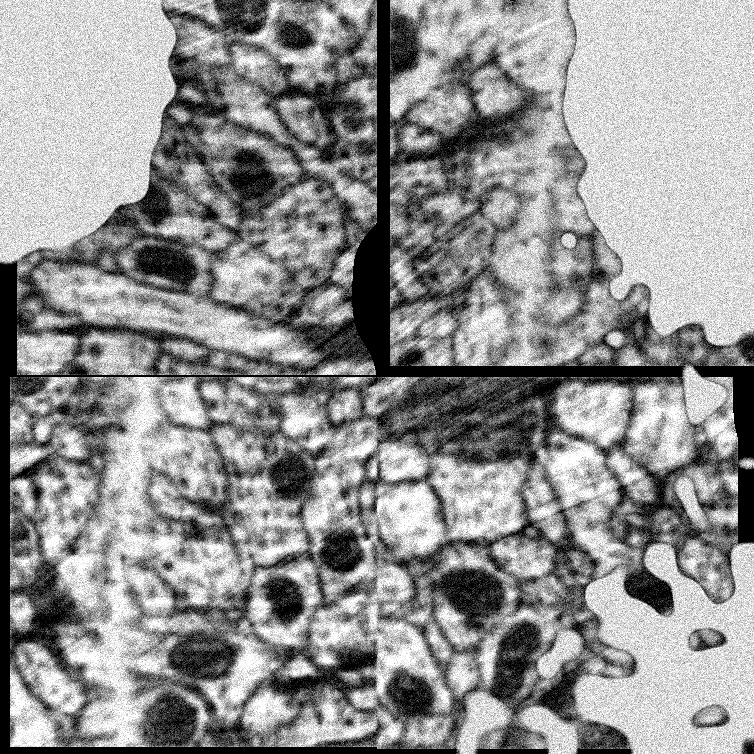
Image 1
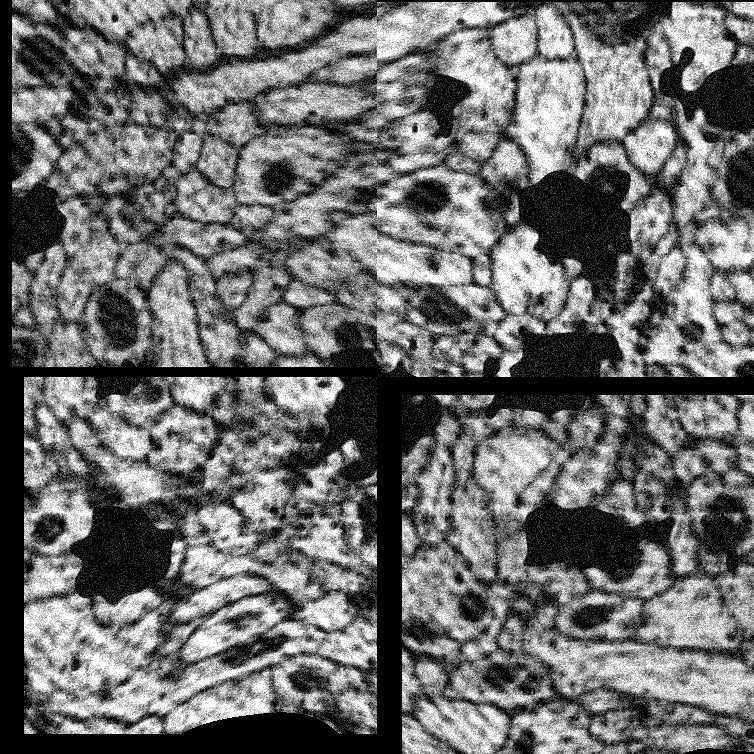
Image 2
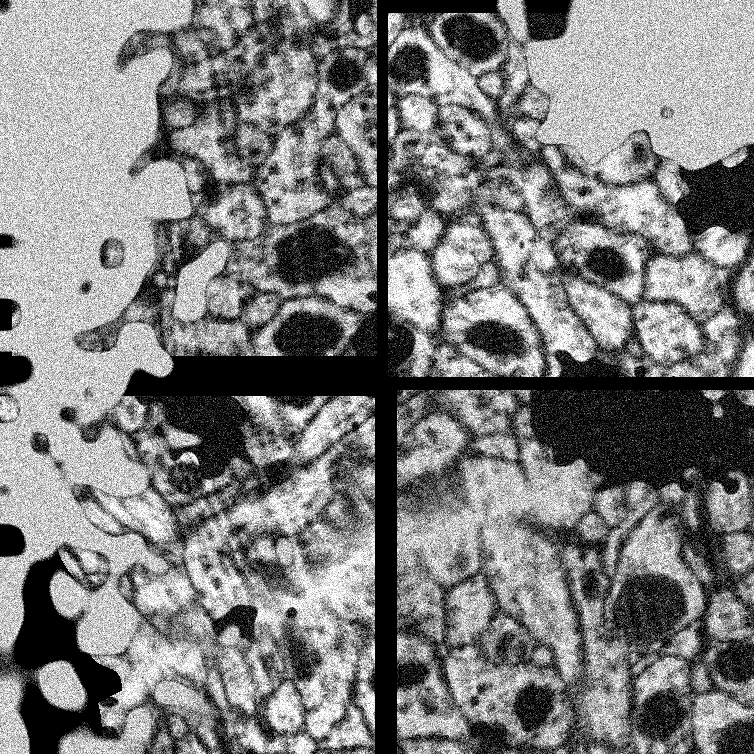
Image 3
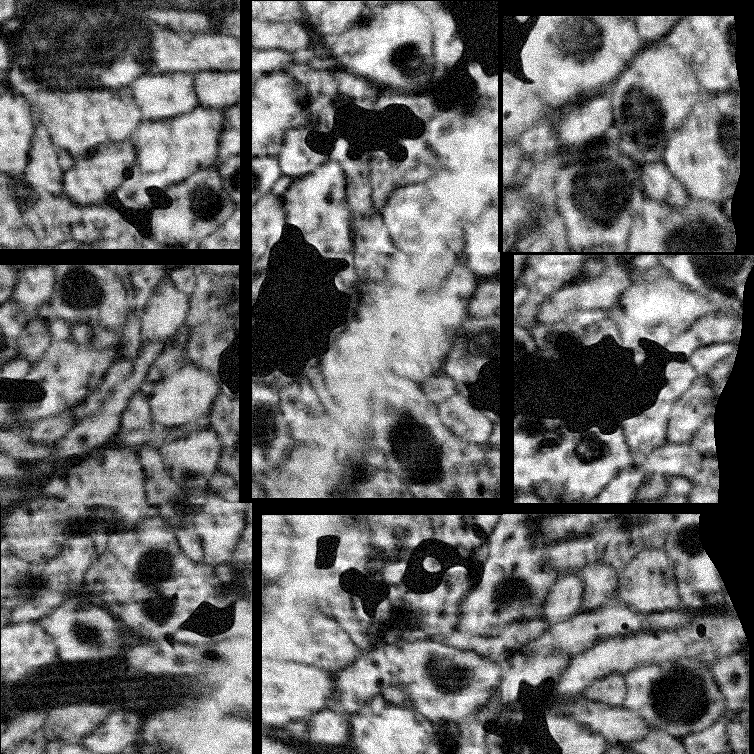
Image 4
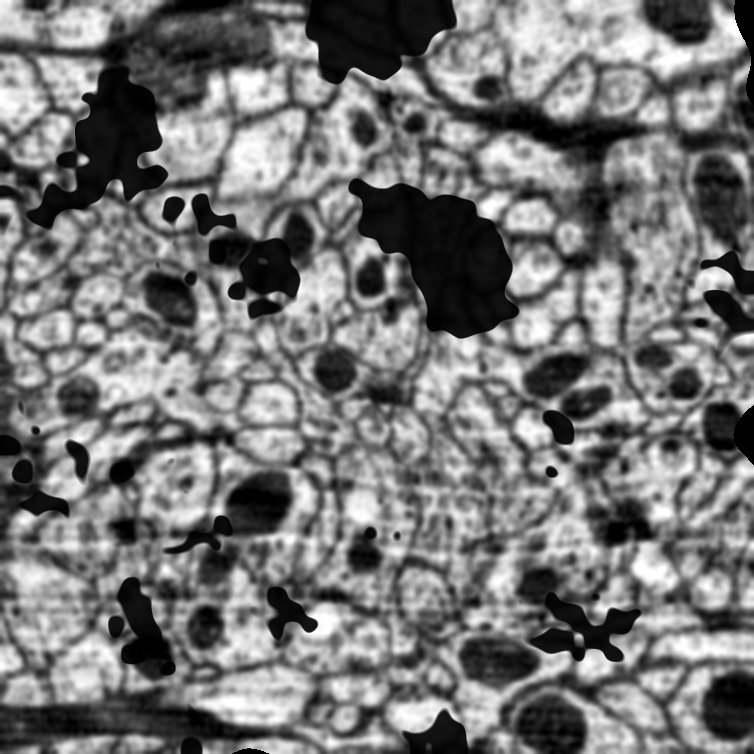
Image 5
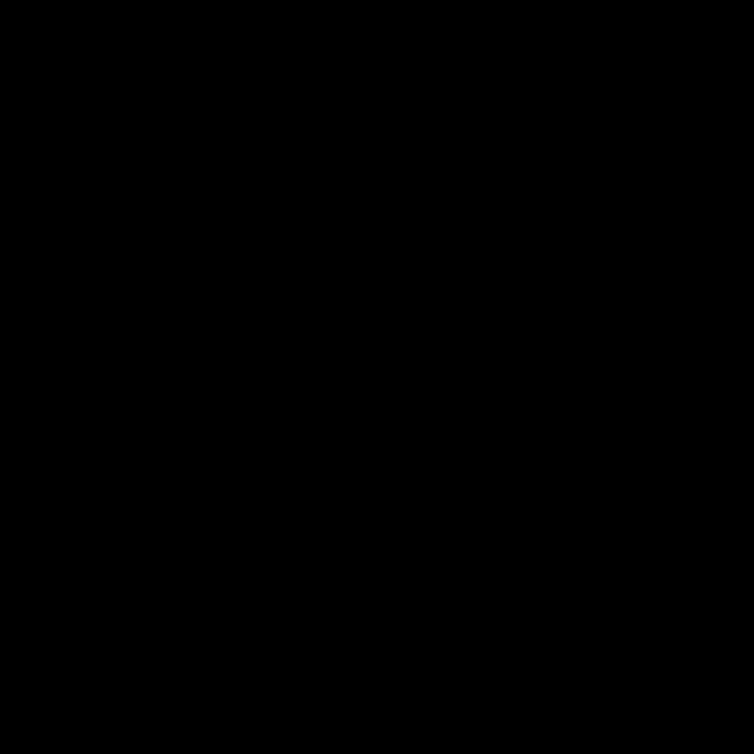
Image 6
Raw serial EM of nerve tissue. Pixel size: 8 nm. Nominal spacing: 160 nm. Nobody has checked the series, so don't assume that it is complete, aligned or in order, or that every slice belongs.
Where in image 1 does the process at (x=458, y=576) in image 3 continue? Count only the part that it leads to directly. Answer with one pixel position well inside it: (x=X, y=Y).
(x=186, y=407)

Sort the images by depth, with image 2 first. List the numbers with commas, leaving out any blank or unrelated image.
2, 1, 5, 4, 3

